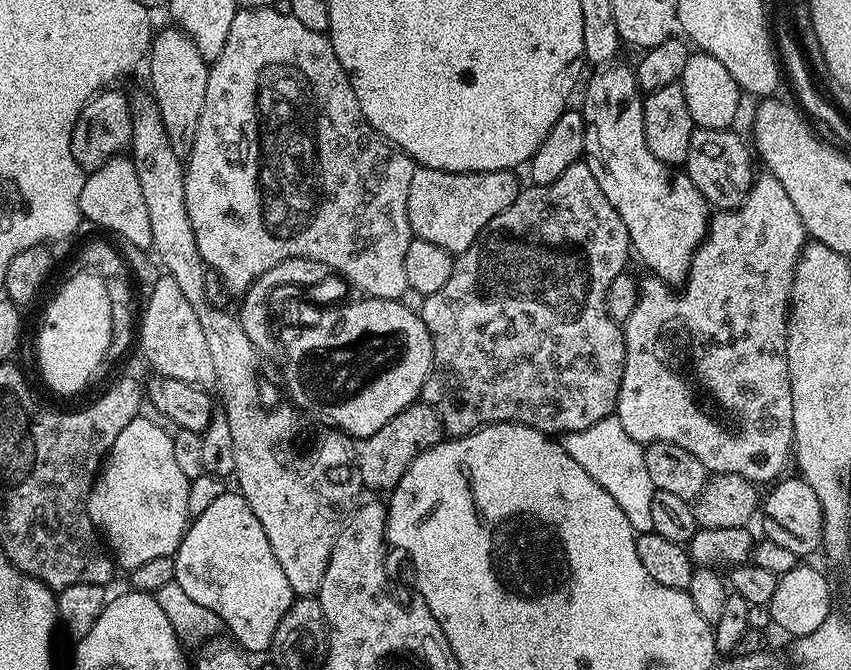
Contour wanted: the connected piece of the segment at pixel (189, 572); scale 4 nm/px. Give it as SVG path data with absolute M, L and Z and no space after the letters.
M226 490L222 498L189 523L174 559L174 583L182 586L198 606L217 612L227 635L245 653L267 653L271 649L274 630L278 630L278 622L290 610L294 597L286 573L274 558L274 550L270 550L270 538L266 538L258 514L250 510L239 491Z

